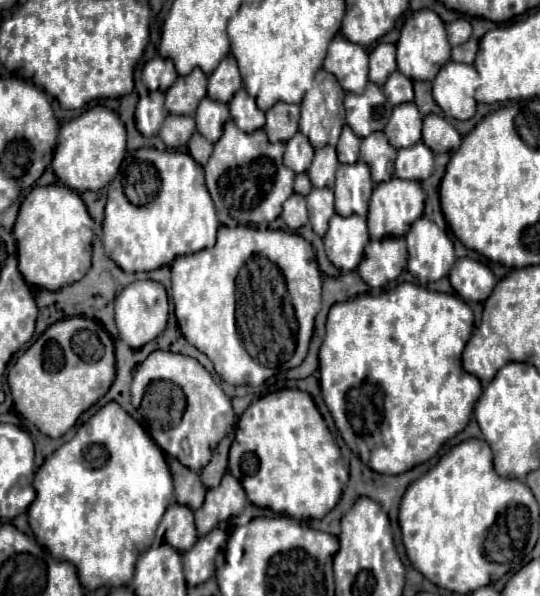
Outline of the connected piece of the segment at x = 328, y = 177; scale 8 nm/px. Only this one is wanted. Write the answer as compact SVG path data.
M322 147L314 153L314 161L306 175L310 177L314 187L334 187L334 173L338 167L336 149L334 147Z

